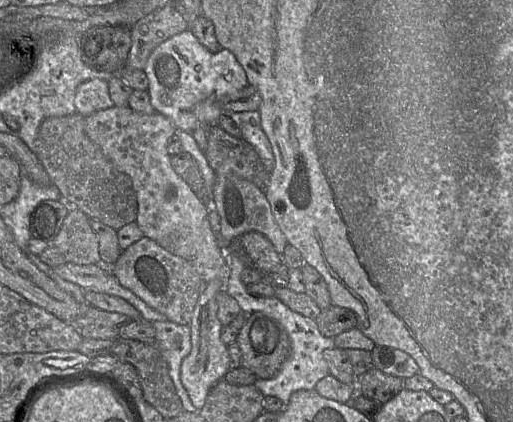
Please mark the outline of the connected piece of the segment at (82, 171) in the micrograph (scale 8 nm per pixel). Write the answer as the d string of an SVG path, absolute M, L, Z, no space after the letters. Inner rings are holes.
M75 113L69 116L45 119L39 127L33 153L43 165L52 184L59 189L62 200L71 208L80 209L90 219L100 221L117 231L131 222L136 222L138 201L132 180L129 175L119 171L104 155L101 148L87 136L85 117Z

